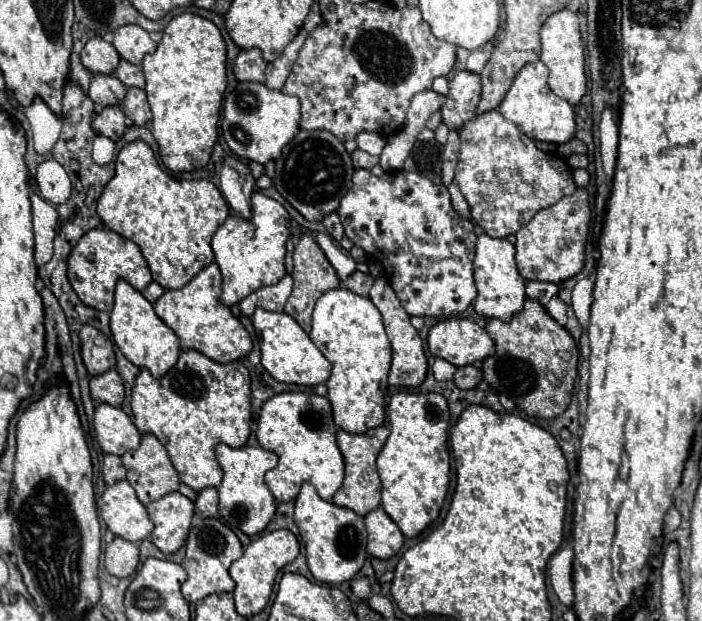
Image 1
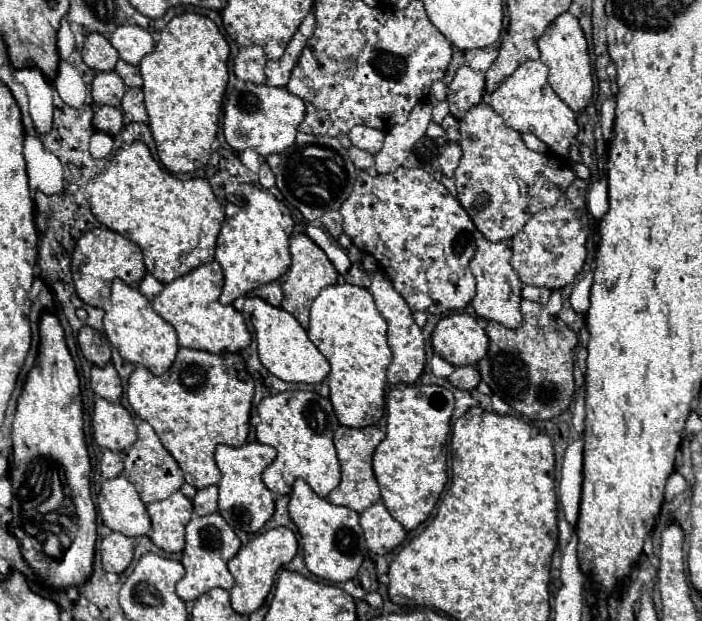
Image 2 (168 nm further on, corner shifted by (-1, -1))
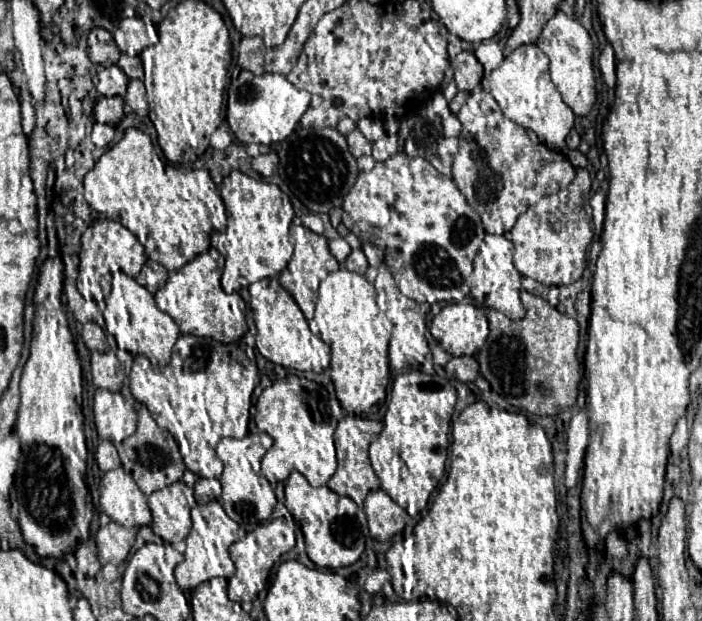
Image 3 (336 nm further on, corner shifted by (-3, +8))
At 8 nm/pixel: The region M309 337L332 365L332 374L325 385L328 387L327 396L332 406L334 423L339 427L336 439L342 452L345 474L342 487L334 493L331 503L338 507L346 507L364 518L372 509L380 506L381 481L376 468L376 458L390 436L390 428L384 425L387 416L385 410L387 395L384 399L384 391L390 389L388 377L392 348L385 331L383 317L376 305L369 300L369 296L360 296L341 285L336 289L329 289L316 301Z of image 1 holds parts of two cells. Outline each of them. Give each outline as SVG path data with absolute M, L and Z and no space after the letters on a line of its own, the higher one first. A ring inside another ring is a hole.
M342 285L326 291L314 305L309 337L332 365L332 374L325 385L328 387L327 396L336 426L348 433L360 434L383 425L387 416L385 410L387 395L384 399L384 391L390 389L388 377L392 348L385 331L383 317L376 305L369 300L369 296L360 296L350 289L343 288Z
M380 425L370 429L366 433L352 434L348 431L339 429L337 432L337 445L342 452L345 465L345 474L342 487L334 493L331 503L338 507L346 507L354 513L364 518L372 509L380 506L381 500L381 481L376 468L376 458L380 450L390 436L390 428L386 425Z

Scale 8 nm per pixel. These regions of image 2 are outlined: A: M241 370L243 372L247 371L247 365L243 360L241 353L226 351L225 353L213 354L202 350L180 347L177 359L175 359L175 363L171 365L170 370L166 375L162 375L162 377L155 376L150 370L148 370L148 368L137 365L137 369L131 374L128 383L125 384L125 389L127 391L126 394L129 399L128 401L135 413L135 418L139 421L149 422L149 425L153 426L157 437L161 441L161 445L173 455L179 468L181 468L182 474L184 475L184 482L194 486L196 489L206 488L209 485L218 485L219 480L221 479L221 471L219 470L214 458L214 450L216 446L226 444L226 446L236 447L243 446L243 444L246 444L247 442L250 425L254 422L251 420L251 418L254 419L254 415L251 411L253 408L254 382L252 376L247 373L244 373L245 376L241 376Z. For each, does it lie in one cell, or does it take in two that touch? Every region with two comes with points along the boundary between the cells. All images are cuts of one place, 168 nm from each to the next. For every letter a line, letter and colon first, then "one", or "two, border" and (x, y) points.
A: one

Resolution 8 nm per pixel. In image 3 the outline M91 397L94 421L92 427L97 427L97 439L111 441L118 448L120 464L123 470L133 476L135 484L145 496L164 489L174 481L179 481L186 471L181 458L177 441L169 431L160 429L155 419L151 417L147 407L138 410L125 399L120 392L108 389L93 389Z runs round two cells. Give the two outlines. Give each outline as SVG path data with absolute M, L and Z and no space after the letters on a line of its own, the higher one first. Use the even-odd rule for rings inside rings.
M93 389L91 397L94 421L97 427L97 439L111 441L118 447L124 439L135 433L138 414L134 406L120 392L108 389Z
M142 406L136 412L138 423L135 433L124 439L117 448L122 469L129 472L141 492L145 496L149 496L151 493L171 485L174 481L181 480L186 466L173 435L166 429L160 429L157 426L157 422L151 417L147 407Z

